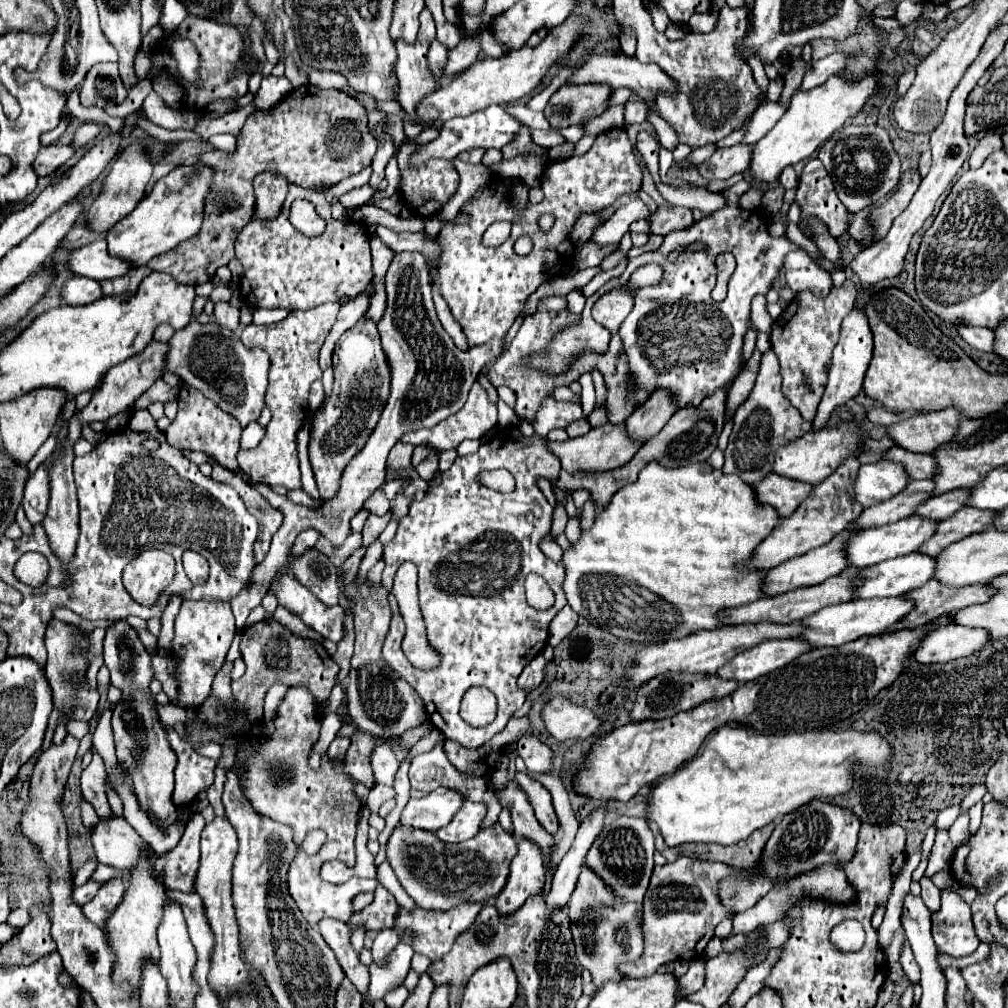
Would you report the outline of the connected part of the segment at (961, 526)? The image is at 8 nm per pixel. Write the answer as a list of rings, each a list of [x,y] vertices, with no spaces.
[[[965,507],[957,511],[953,517],[943,519],[935,535],[929,539],[929,543],[921,545],[919,551],[927,555],[939,555],[945,547],[957,543],[959,539],[987,531],[989,523],[993,523],[993,515],[997,515],[997,511],[977,511],[975,507]]]

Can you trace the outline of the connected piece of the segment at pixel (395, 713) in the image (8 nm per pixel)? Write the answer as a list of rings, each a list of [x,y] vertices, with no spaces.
[[[359,547],[345,563],[345,592],[350,600],[350,606],[354,614],[355,653],[351,659],[351,671],[347,677],[347,699],[349,699],[349,713],[353,723],[373,735],[375,739],[391,739],[403,735],[407,729],[417,727],[425,721],[425,705],[421,703],[421,697],[417,691],[401,679],[389,665],[381,665],[381,643],[388,633],[392,612],[388,603],[389,591],[383,587],[369,589],[367,585],[355,587],[351,581],[355,579],[357,567],[361,557],[365,555],[365,547]]]

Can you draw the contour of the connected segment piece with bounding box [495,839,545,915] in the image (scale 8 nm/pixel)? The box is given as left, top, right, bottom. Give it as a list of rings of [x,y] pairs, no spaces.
[[[519,841],[519,851],[513,857],[509,879],[505,883],[505,889],[501,889],[501,895],[495,897],[495,907],[499,913],[513,913],[517,911],[527,897],[535,895],[543,887],[543,853],[541,849],[529,841]]]

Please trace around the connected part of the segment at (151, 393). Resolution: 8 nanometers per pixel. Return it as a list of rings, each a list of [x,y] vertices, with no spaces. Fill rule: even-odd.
[[[161,377],[135,401],[135,409],[147,409],[151,403],[155,403],[155,401],[161,401],[161,403],[165,403],[165,401],[173,401],[173,399],[177,399],[177,389],[173,389],[173,387],[169,387]]]

